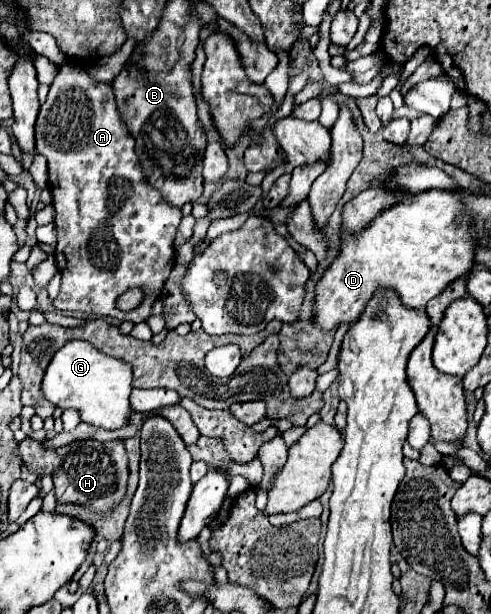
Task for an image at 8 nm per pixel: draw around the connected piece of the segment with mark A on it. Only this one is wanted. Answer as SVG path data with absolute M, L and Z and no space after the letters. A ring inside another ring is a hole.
M63 64L59 66L59 72L49 88L49 96L45 100L45 104L41 106L39 110L39 118L37 118L37 130L35 130L35 138L37 138L37 152L39 154L45 154L45 158L49 160L49 188L51 188L51 194L53 194L53 208L55 208L55 228L57 228L57 246L55 246L55 260L57 260L57 268L63 276L61 280L61 288L59 288L59 294L57 298L53 300L53 306L57 310L71 310L71 312L83 312L89 316L111 316L111 318L117 318L121 322L133 322L133 324L139 324L139 322L147 322L147 318L151 316L151 308L153 308L153 302L161 296L163 292L163 284L171 272L171 266L175 264L175 250L173 250L173 242L175 242L175 232L177 232L177 226L181 222L181 208L175 208L171 206L169 202L163 200L161 192L157 188L153 188L143 170L141 170L141 164L139 164L139 158L135 154L135 140L131 138L119 110L117 110L117 102L115 102L115 96L113 96L113 88L111 84L103 84L103 82L97 82L93 80L85 70L77 68L77 66L71 66L71 64ZM135 286L141 286L145 290L145 300L143 304L133 310L133 312L121 312L115 308L115 302L119 298L121 292L129 290L129 288L135 288Z

